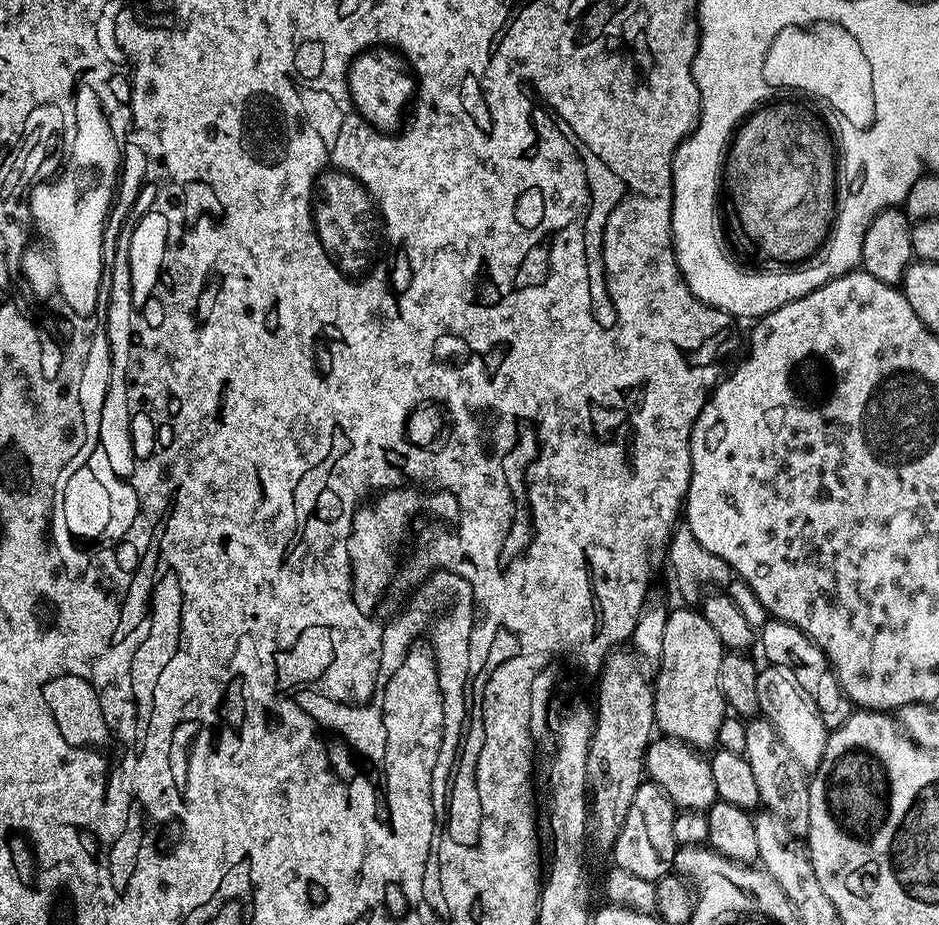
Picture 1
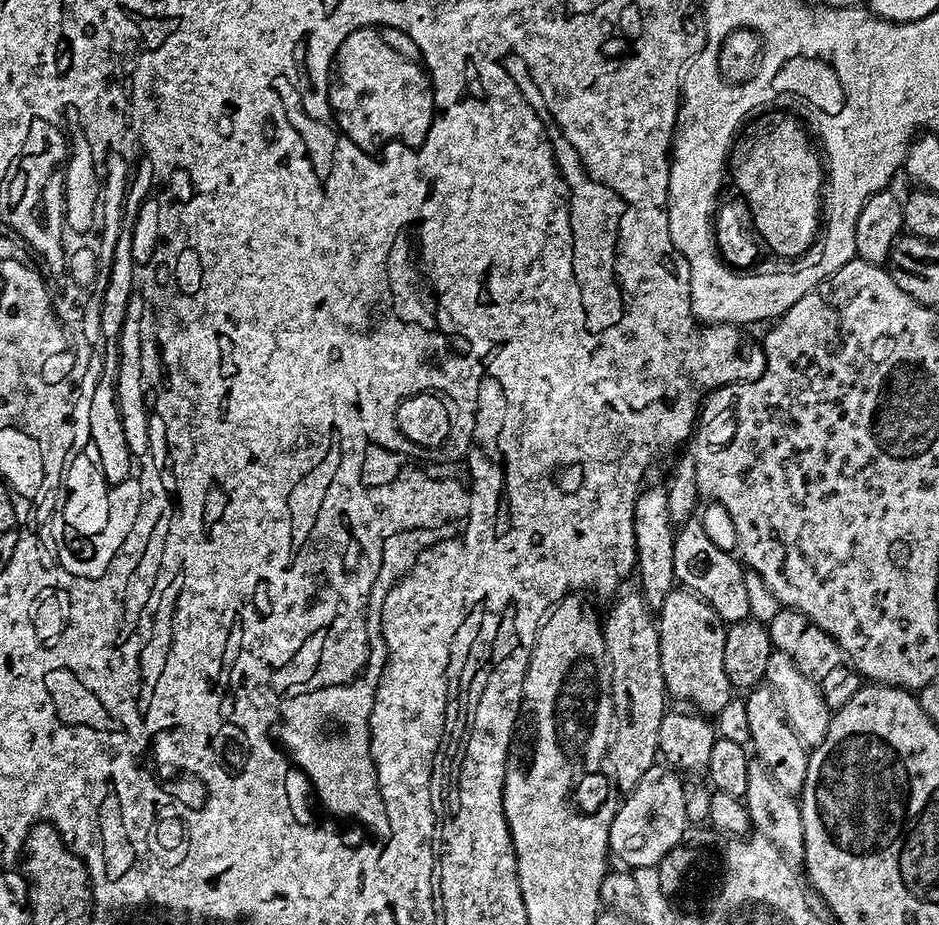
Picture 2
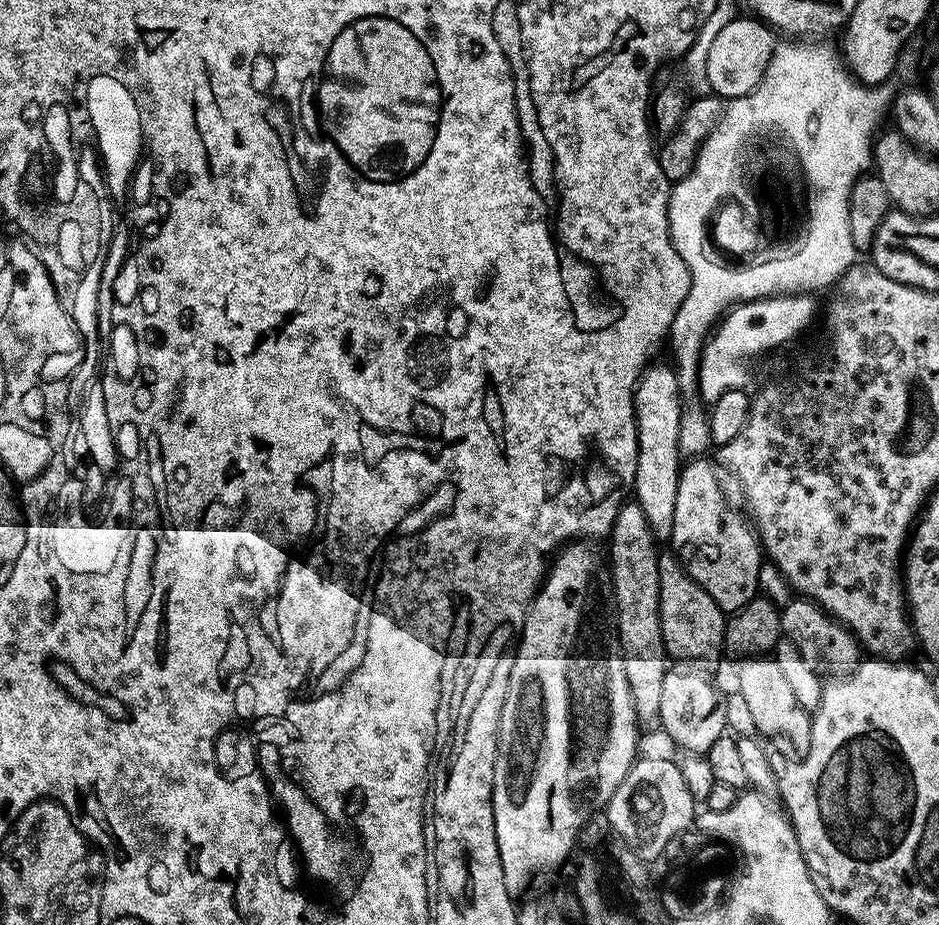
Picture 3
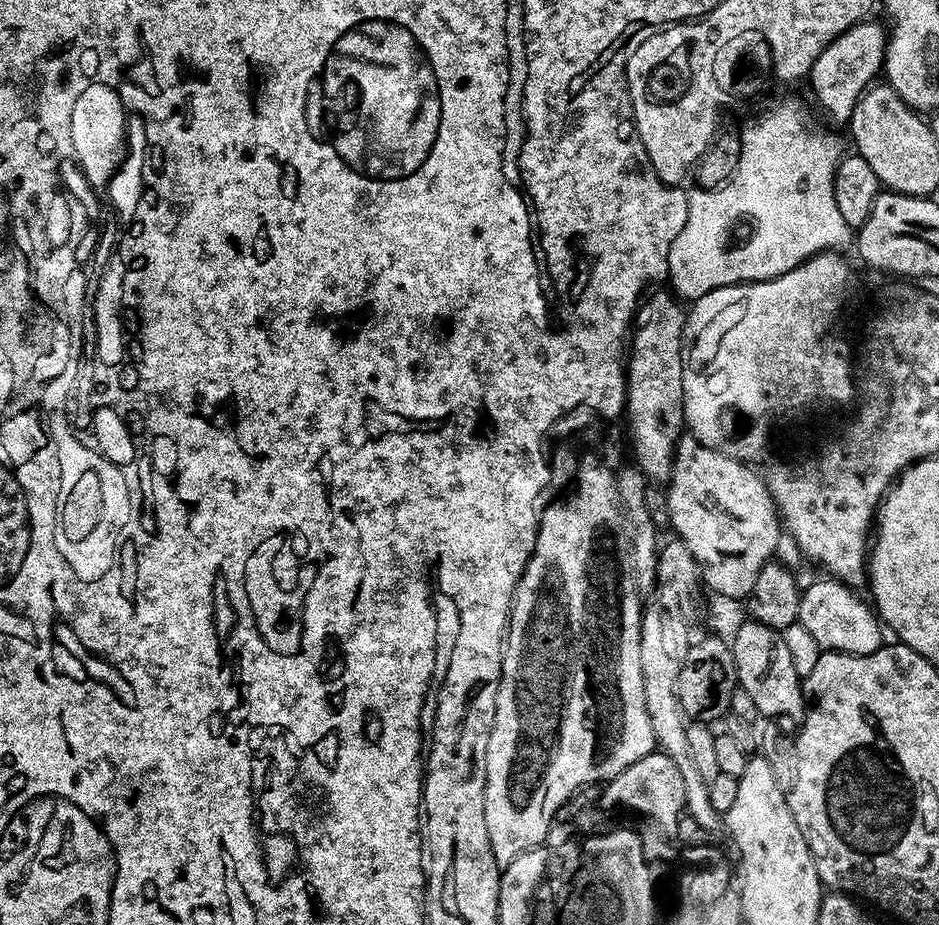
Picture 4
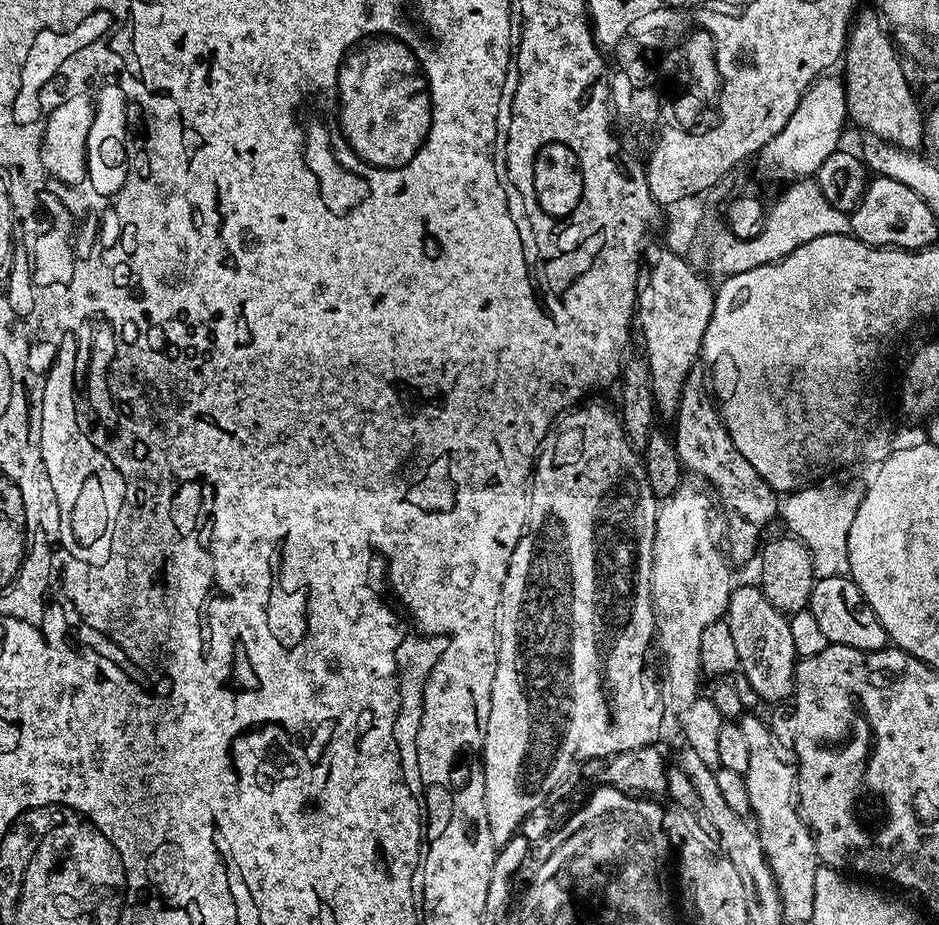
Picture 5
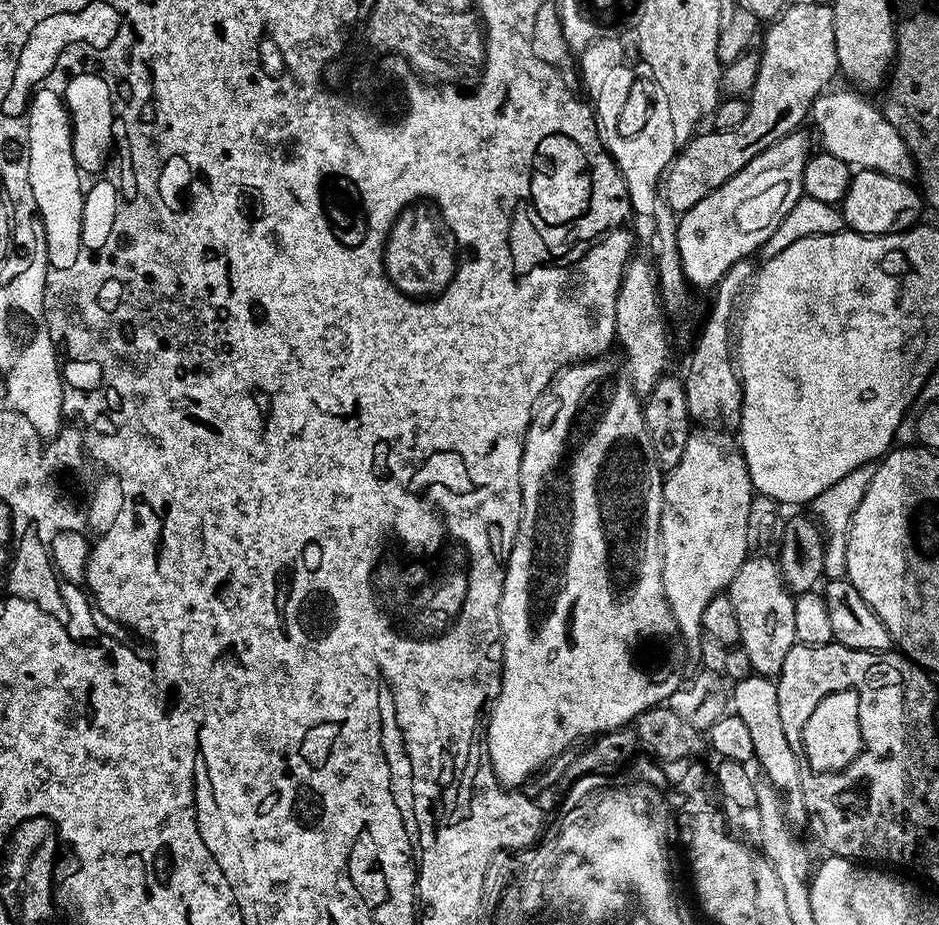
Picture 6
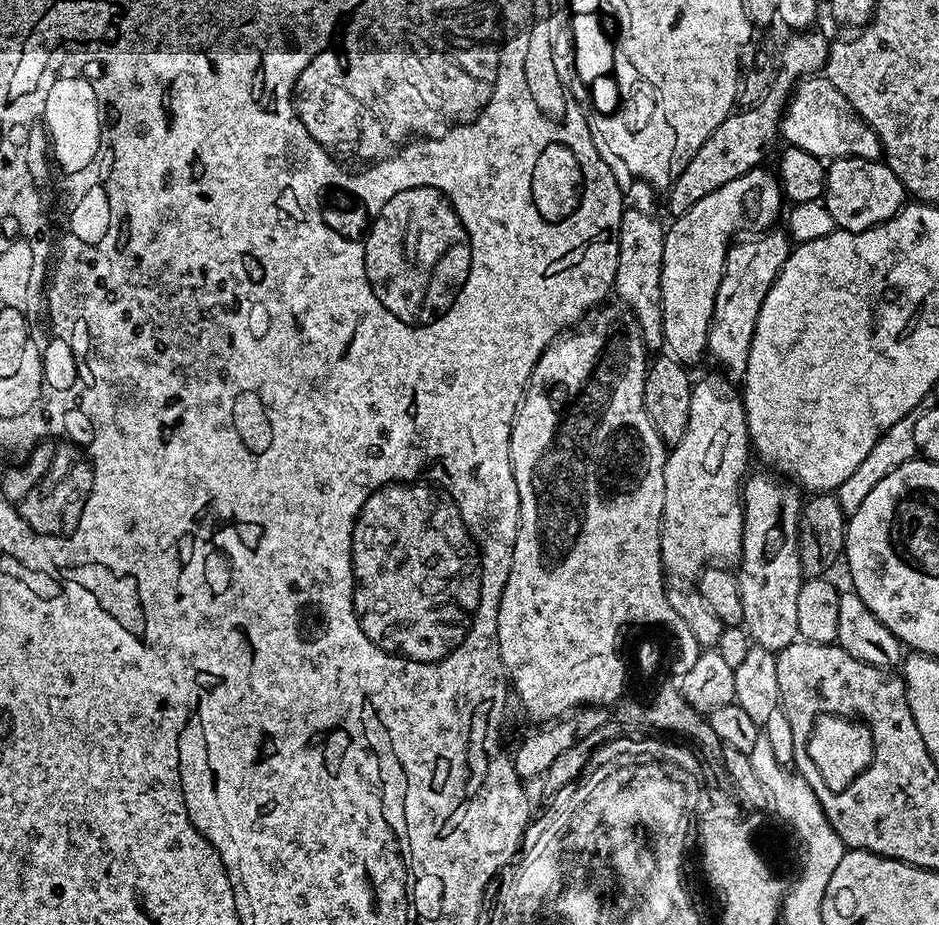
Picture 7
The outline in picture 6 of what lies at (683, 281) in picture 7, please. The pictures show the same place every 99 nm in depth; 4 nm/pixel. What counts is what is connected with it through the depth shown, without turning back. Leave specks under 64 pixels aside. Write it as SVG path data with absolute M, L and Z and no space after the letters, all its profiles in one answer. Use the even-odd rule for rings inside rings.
M804 130L791 132L766 146L734 178L682 213L677 219L678 254L685 278L693 289L715 289L734 262L747 260L753 255L751 252L759 253L763 249L774 230L782 226L786 214L804 196L802 174L809 155Z

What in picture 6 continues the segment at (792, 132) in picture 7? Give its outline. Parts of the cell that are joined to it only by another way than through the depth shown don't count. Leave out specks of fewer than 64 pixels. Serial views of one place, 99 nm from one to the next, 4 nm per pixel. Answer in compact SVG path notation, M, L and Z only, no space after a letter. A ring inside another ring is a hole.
M833 90L825 91L823 94L817 96L816 101L813 102L810 109L810 124L816 127L816 132L820 135L819 147L823 151L834 154L834 158L842 158L842 162L846 162L849 166L856 170L874 170L875 172L881 172L882 174L890 174L890 178L898 178L899 180L907 180L909 182L917 179L916 174L916 161L913 160L910 150L906 146L906 142L902 142L902 134L898 134L898 130L884 117L883 111L879 107L876 108L871 104L867 95L861 94L856 90L848 90L852 92L832 92Z

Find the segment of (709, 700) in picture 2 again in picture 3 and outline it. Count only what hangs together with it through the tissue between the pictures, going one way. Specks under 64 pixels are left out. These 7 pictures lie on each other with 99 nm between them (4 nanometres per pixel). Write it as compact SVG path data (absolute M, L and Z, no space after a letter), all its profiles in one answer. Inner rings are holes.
M663 547L658 553L659 572L659 620L662 622L662 634L665 653L676 660L699 660L712 658L723 649L726 614L721 610L710 594L706 594L683 568L671 547Z

